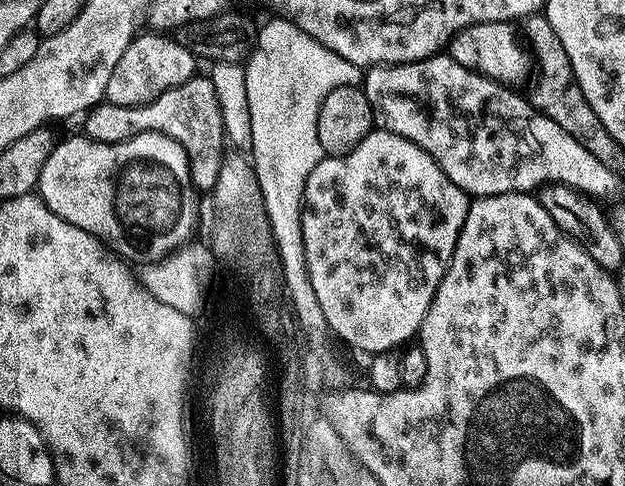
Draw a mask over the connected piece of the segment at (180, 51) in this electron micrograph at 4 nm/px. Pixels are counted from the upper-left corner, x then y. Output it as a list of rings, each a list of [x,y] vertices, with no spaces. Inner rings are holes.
[[[161,31],[138,32],[132,43],[123,51],[115,71],[111,71],[111,80],[107,83],[104,100],[110,105],[146,105],[165,91],[179,87],[184,81],[190,81],[198,72],[198,58],[176,36]]]

